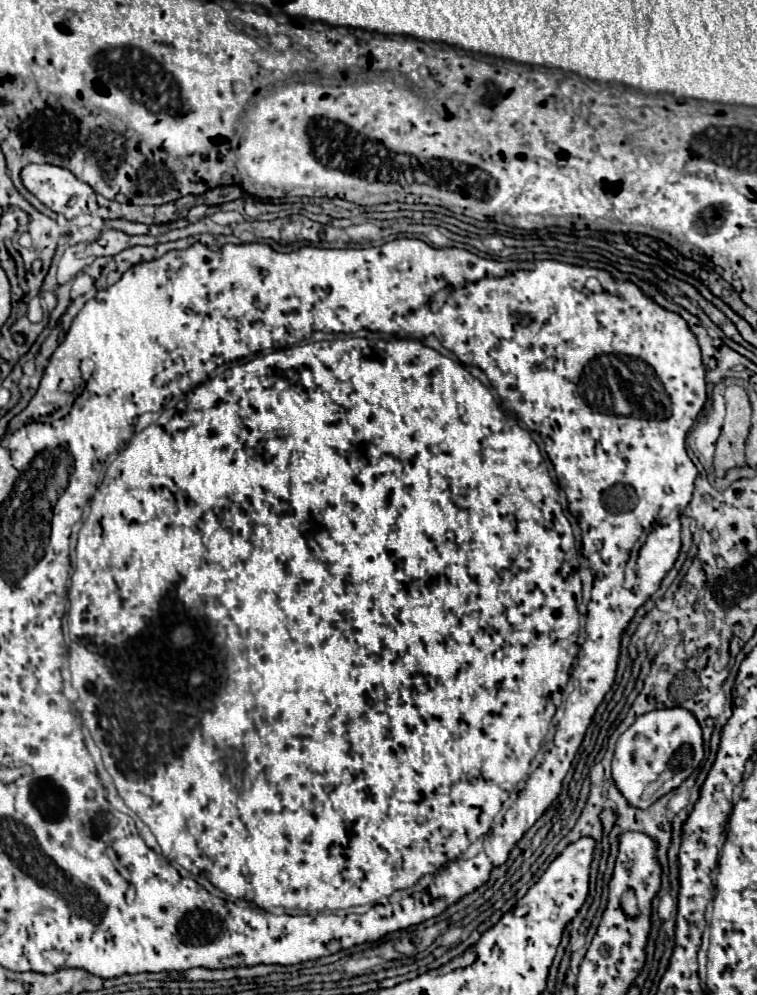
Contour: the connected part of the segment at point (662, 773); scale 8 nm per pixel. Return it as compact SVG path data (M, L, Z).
M652 710L636 718L636 722L618 738L612 758L612 778L634 808L648 808L658 798L676 790L698 768L702 758L702 726L690 710Z

